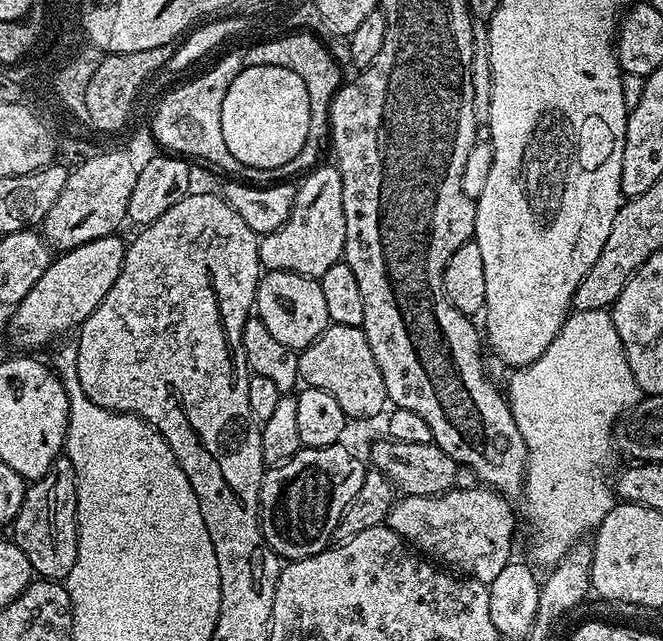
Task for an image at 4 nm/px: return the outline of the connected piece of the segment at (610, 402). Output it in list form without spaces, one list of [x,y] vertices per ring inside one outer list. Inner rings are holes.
[[[602,308],[573,311],[554,342],[546,346],[546,354],[511,374],[512,381],[508,384],[508,392],[506,388],[506,396],[511,401],[514,422],[528,447],[528,471],[524,473],[523,495],[528,496],[528,516],[536,527],[532,556],[540,564],[555,566],[577,542],[587,537],[584,536],[587,532],[589,535],[595,530],[618,503],[610,483],[612,459],[618,456],[614,447],[614,429],[616,421],[642,399],[642,393],[638,382],[634,382],[611,311]]]

